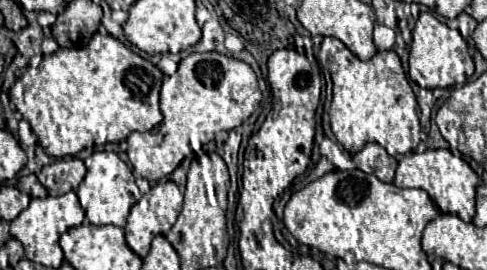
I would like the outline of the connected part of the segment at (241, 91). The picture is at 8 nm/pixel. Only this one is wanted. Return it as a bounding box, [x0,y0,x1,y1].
[127,52,261,184]

